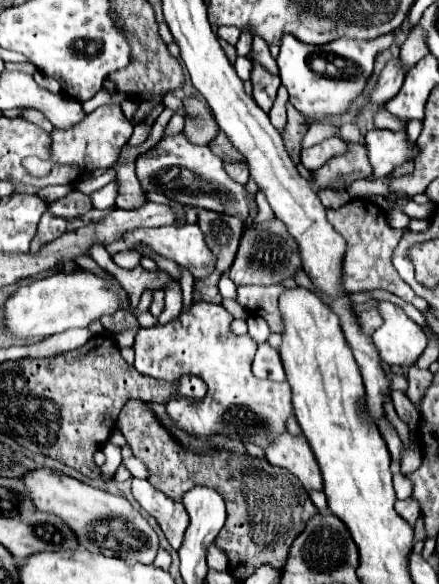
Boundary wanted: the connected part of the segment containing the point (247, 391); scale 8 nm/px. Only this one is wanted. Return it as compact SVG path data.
M207 301L195 303L175 321L137 333L133 347L135 369L165 381L175 381L181 375L191 373L207 383L207 397L199 403L189 399L171 399L165 403L169 419L191 437L225 435L267 449L279 433L287 433L287 419L293 415L291 387L289 383L257 379L251 373L257 343L249 335L235 337L229 331L231 321L233 317L223 305Z

